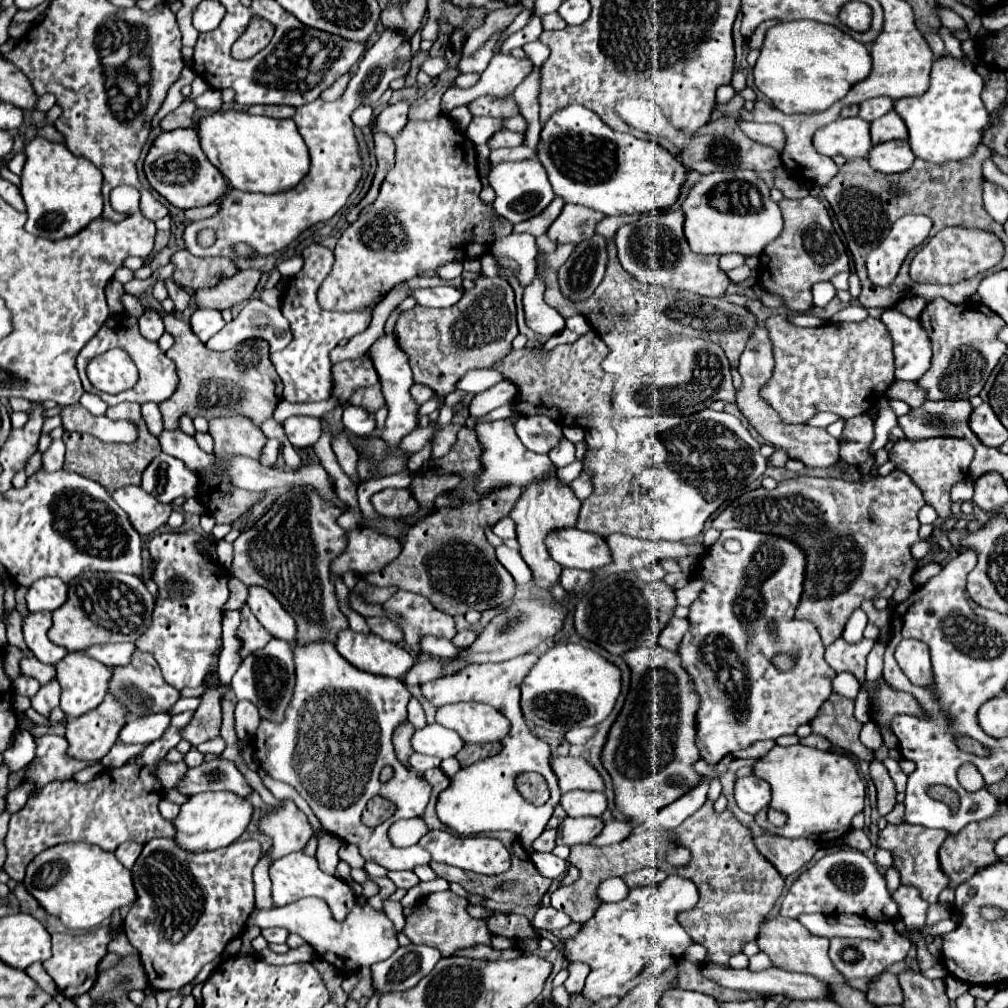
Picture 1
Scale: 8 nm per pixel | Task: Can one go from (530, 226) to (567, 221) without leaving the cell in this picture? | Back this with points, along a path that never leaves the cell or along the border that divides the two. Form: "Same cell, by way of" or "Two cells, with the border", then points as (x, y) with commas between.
Two cells, with the border (547, 234), (549, 227), (553, 224), (553, 221), (555, 221), (555, 219), (559, 217), (561, 211), (563, 210), (563, 207), (566, 204)

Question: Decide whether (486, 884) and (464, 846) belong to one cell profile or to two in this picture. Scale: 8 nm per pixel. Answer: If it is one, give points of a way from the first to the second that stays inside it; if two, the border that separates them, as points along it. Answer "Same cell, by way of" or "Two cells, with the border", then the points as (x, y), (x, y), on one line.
Two cells, with the border (442, 863), (483, 875), (498, 875), (509, 869)

